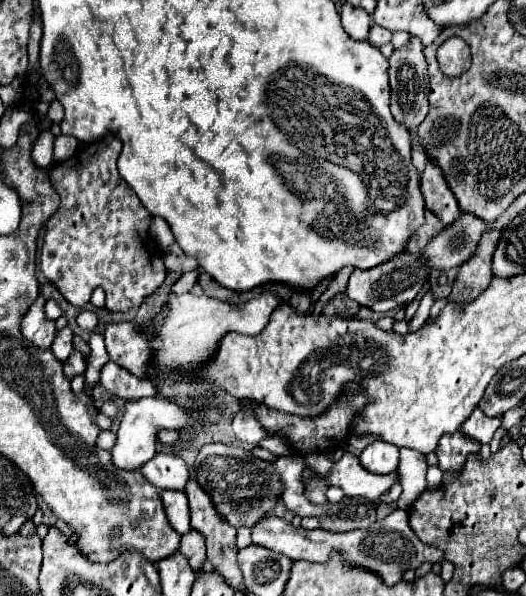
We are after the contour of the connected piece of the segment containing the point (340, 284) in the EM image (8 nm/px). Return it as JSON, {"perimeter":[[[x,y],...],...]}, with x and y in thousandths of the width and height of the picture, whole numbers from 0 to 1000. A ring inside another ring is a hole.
{"perimeter":[[[669,446],[654,448],[643,456],[639,465],[629,470],[624,483],[612,492],[612,497],[608,497],[608,503],[601,507],[605,527],[612,527],[612,520],[616,520],[616,513],[620,513],[624,503],[631,503],[639,493],[658,488],[663,465],[673,451]]]}

